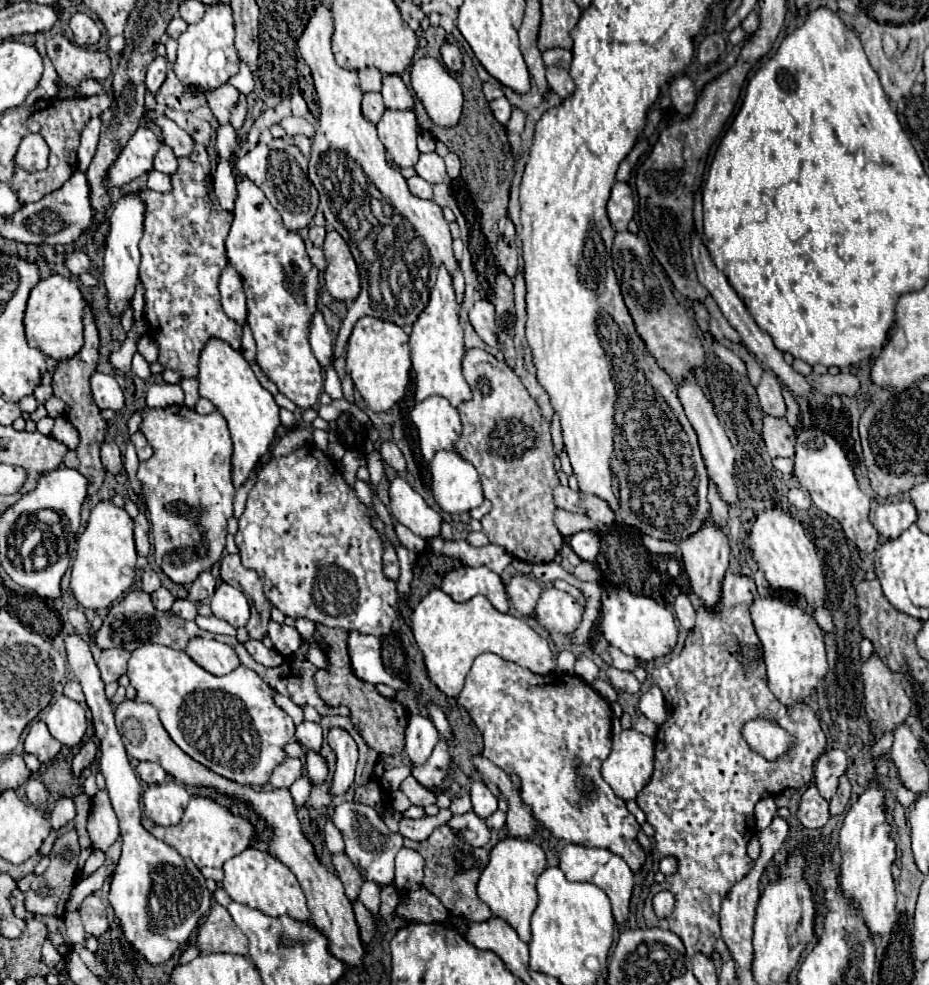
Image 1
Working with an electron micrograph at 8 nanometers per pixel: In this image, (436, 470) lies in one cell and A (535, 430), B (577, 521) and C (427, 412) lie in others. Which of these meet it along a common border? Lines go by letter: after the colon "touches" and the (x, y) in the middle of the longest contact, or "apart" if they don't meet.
A: touches (474, 469)
B: apart
C: touches (439, 451)

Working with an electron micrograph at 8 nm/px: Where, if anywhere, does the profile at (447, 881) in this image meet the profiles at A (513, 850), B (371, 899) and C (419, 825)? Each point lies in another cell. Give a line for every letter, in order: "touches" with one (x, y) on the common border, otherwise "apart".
A: touches (476, 887)
B: apart
C: touches (427, 837)

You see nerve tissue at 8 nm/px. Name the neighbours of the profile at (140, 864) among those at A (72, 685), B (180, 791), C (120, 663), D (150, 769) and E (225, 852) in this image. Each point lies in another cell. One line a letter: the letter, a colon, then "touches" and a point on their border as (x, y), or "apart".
A: touches (81, 687)
B: touches (140, 800)
C: touches (99, 671)
D: touches (138, 778)
E: touches (174, 849)

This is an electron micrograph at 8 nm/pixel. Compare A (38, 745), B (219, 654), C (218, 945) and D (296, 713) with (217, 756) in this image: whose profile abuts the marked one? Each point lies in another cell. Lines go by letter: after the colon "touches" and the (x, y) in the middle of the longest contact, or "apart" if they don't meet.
A: apart
B: touches (206, 669)
C: apart
D: touches (282, 709)

